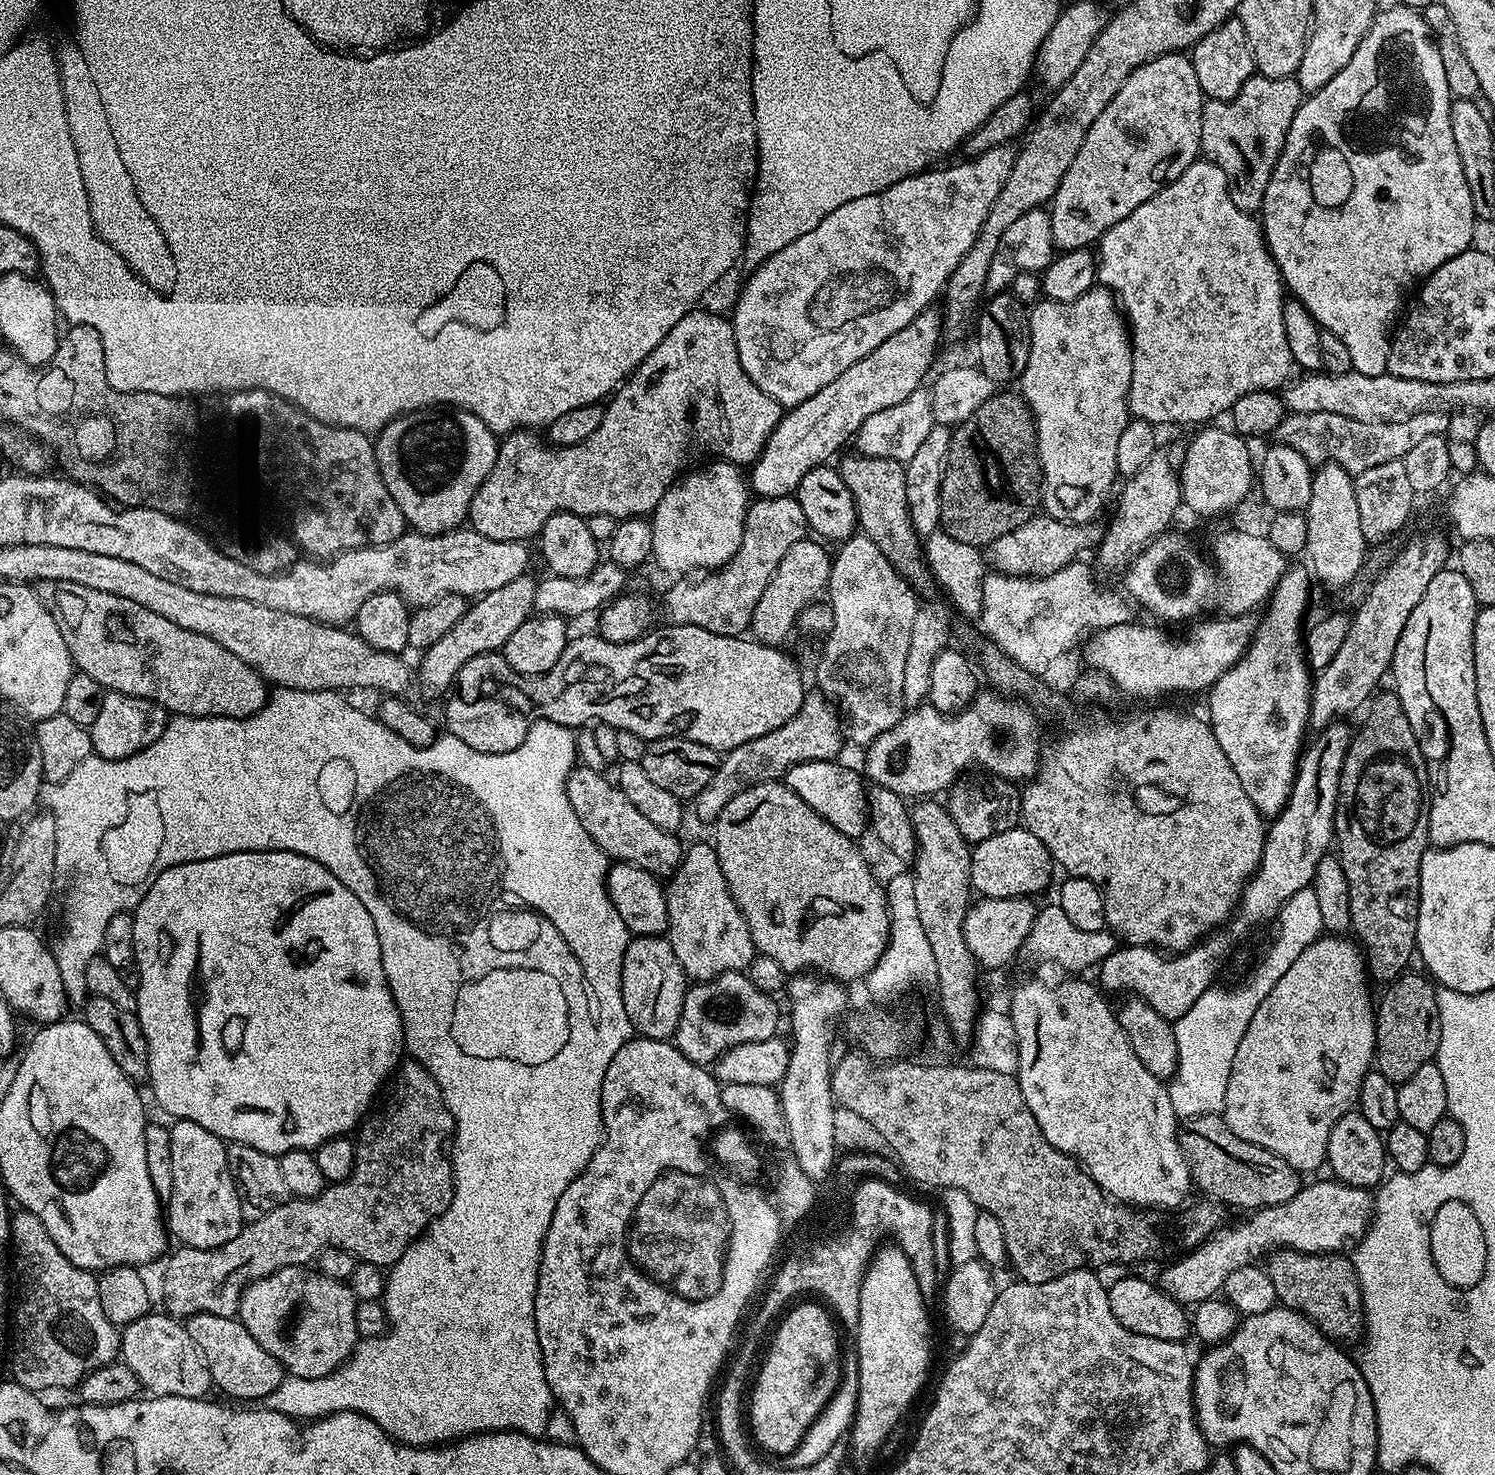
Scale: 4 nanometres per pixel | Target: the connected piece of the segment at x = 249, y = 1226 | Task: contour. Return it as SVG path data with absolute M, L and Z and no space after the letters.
M406 1060L397 1067L390 1080L390 1089L391 1088L392 1096L381 1112L378 1113L377 1116L375 1116L375 1114L369 1115L367 1119L359 1125L358 1133L360 1132L360 1140L358 1139L358 1143L356 1144L356 1157L352 1163L352 1173L344 1180L329 1183L323 1192L319 1192L319 1194L312 1196L309 1200L299 1198L289 1198L285 1200L282 1206L270 1210L270 1214L266 1214L257 1220L247 1221L244 1227L241 1228L238 1238L230 1238L230 1242L226 1242L222 1246L218 1246L217 1248L177 1247L177 1252L174 1253L172 1257L169 1255L167 1259L163 1261L163 1264L165 1263L163 1311L173 1318L197 1316L200 1312L212 1312L215 1316L235 1317L240 1310L242 1294L253 1280L274 1274L286 1266L294 1266L295 1264L301 1266L311 1265L313 1261L319 1257L320 1251L326 1247L350 1250L356 1255L357 1261L366 1264L379 1264L381 1266L396 1264L398 1258L402 1258L402 1254L410 1245L427 1230L428 1225L443 1214L446 1210L446 1206L450 1206L450 1198L452 1197L452 1153L450 1151L450 1141L455 1133L456 1123L441 1096L440 1088L434 1082L434 1078L416 1061Z

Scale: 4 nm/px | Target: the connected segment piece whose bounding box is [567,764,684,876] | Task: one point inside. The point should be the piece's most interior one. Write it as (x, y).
(625, 836)

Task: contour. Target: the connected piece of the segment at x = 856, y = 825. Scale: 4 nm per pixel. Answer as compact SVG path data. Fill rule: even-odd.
M811 760L802 762L788 771L786 783L806 806L810 806L830 826L834 826L842 834L853 838L860 838L869 827L868 798L866 784L852 768L840 764L836 760ZM864 783L864 784L863 784Z

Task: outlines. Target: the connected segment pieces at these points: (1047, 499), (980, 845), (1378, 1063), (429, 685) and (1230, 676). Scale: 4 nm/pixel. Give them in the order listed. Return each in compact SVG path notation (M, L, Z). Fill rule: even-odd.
M1094 286L1069 304L1041 299L1031 309L1030 358L1018 381L1019 391L1030 406L1036 423L1040 455L1042 508L1055 520L1067 524L1090 524L1104 508L1112 483L1118 480L1118 437L1130 419L1128 391L1132 381L1132 342L1128 325L1115 296L1103 286Z
M1023 826L1002 830L1002 834L994 834L978 842L972 848L970 858L972 887L984 898L1036 898L1051 882L1052 868L1054 861L1046 846Z
M1405 971L1387 985L1384 997L1375 1005L1376 1051L1375 1071L1386 1074L1399 1086L1421 1066L1433 1063L1440 1041L1440 1015L1436 1001L1437 985L1427 975Z
M525 574L508 582L499 590L477 597L466 609L462 618L438 641L423 651L420 670L417 669L417 683L430 694L445 693L455 683L458 670L482 652L503 649L514 631L518 630L535 609L537 581Z
M1285 567L1278 586L1272 591L1263 609L1264 617L1255 625L1254 635L1249 639L1244 655L1233 668L1226 670L1226 674L1222 674L1206 693L1206 719L1212 726L1214 738L1218 738L1222 754L1230 758L1230 766L1234 766L1234 774L1238 774L1238 782L1242 782L1246 798L1254 802L1260 815L1265 818L1275 818L1286 806L1296 777L1296 766L1300 763L1302 749L1306 744L1304 731L1309 731L1310 728L1308 711L1312 705L1314 680L1304 655L1302 639L1304 611L1308 608L1308 580L1310 581L1310 572L1307 567Z

